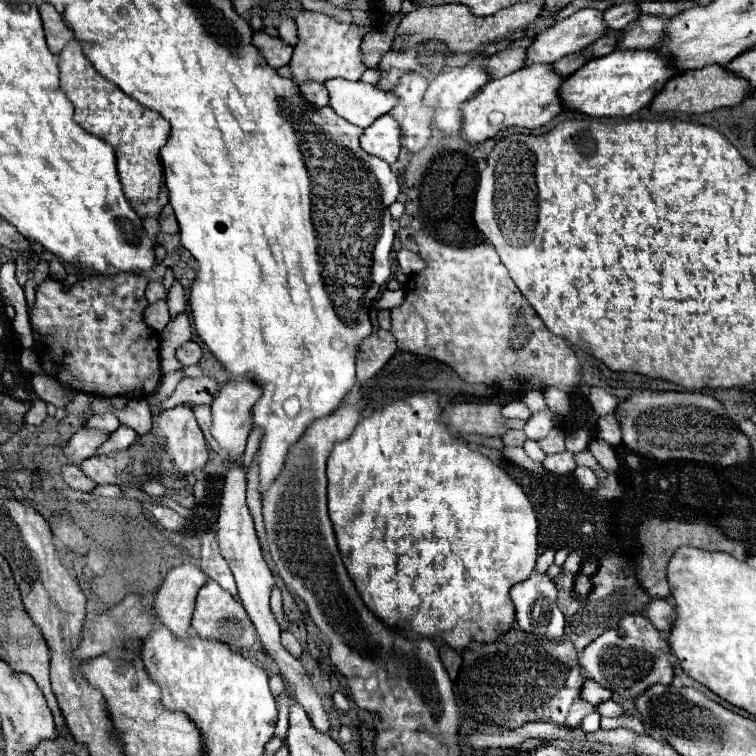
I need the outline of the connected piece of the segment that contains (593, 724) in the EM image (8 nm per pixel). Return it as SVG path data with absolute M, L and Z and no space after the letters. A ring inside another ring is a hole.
M594 710L592 714L588 714L588 716L586 716L586 720L582 722L580 730L582 730L584 734L592 734L592 732L596 732L598 728L600 728L600 716L598 716L598 712Z

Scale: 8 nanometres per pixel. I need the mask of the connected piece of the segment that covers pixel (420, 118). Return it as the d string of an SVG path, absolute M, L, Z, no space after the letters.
M418 72L404 74L394 88L400 102L390 110L390 114L400 122L402 146L410 152L420 152L430 138L434 108L424 102L426 88L428 76Z

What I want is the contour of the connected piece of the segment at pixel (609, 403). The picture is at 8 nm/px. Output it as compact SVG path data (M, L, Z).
M590 388L590 404L592 404L594 416L596 418L602 418L602 416L608 416L608 414L616 412L620 400L616 396L608 394L602 388Z

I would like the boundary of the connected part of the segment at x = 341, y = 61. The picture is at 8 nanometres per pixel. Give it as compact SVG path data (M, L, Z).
M370 4L368 16L362 24L346 24L346 22L336 22L332 16L326 16L322 12L300 10L294 16L294 22L298 26L298 44L294 46L294 56L292 56L290 68L292 68L294 80L298 84L302 84L306 80L326 82L332 78L360 80L364 70L368 70L366 64L362 62L360 44L362 44L366 34L374 32L376 26L380 28L382 12L376 12L376 6Z

